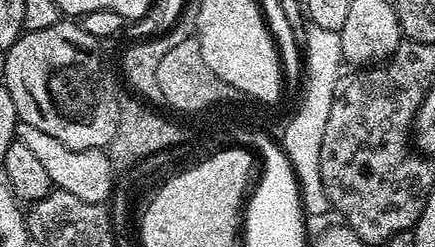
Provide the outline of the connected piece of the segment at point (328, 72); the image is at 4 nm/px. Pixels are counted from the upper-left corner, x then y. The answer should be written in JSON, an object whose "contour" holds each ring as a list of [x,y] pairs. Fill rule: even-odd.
{"contour":[[[307,24],[302,47],[305,49],[307,85],[303,88],[303,101],[297,104],[300,115],[282,125],[281,147],[295,171],[295,181],[299,184],[299,201],[303,203],[304,213],[308,217],[323,216],[326,212],[330,213],[332,207],[325,194],[325,182],[321,182],[321,137],[325,134],[325,122],[329,122],[333,90],[337,90],[339,77],[345,72],[345,61],[339,33],[324,30],[321,26]]]}

